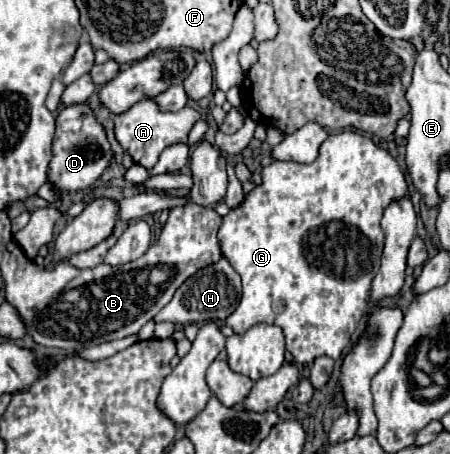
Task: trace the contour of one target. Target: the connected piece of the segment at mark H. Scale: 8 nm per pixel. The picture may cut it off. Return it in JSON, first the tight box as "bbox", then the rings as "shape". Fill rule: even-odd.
{"bbox":[154,259,242,323],"shape":[[[220,259],[218,263],[212,263],[198,273],[194,273],[190,279],[186,279],[180,289],[176,291],[174,299],[154,317],[154,321],[172,321],[172,323],[198,323],[198,321],[216,321],[226,319],[240,303],[242,285],[240,275],[232,269],[228,259]]]}

